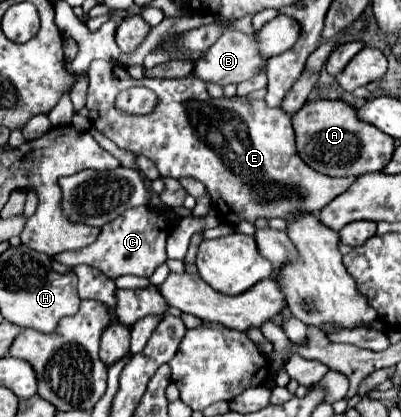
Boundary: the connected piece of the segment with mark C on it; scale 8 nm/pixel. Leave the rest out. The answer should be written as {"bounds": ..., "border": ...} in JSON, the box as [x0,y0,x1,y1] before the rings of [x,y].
{"bounds":[54,205,168,279],"border":[[[146,205],[132,207],[126,209],[114,221],[106,223],[100,229],[96,243],[88,245],[86,249],[60,253],[54,257],[54,260],[67,267],[74,267],[80,263],[92,265],[110,279],[116,279],[120,275],[150,277],[154,269],[166,261],[166,237],[168,237],[168,217],[164,213]]]}

